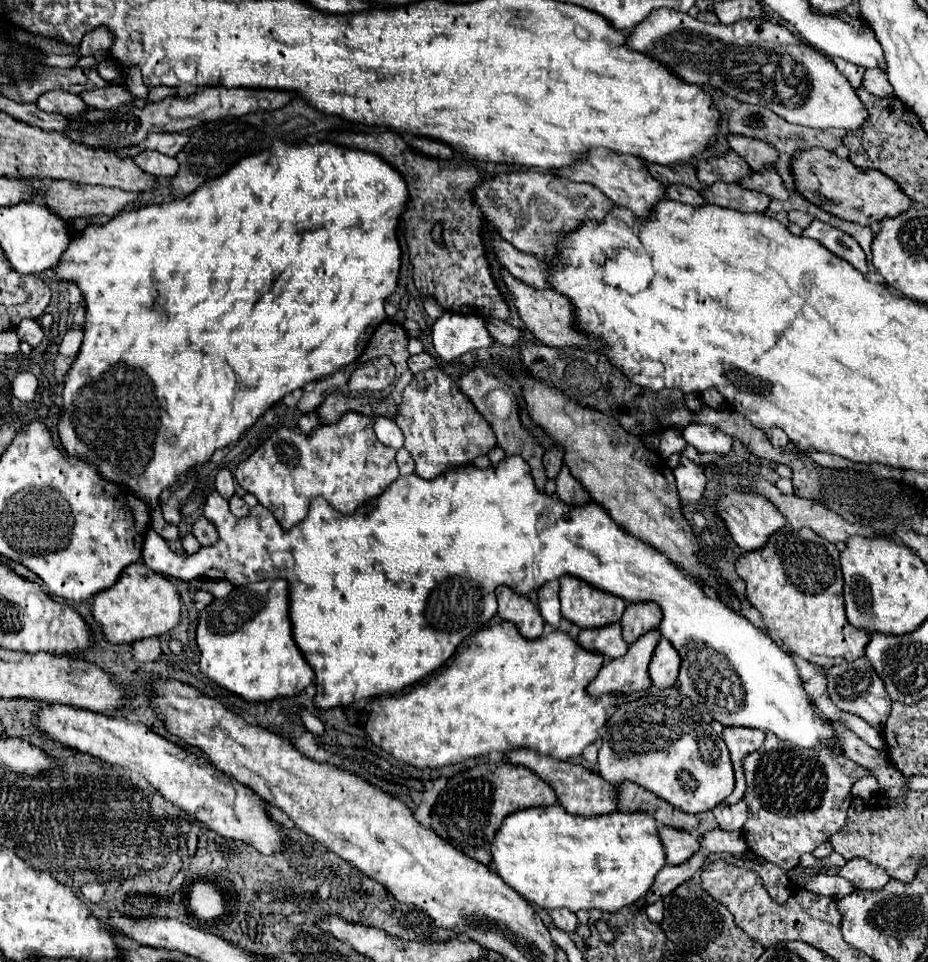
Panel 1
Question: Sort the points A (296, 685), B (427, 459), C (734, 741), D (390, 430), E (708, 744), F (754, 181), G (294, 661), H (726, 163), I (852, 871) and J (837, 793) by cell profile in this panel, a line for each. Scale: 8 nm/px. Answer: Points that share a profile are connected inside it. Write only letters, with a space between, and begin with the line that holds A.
A G
B
C
D
E
F
H
I
J

